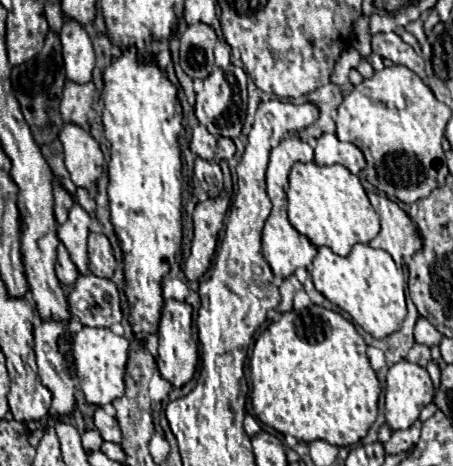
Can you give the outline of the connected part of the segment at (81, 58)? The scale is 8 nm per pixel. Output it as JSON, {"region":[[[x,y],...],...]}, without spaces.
{"region":[[[66,18],[60,30],[60,40],[66,76],[78,84],[84,84],[84,80],[92,78],[94,68],[94,48],[84,26],[72,18]]]}

